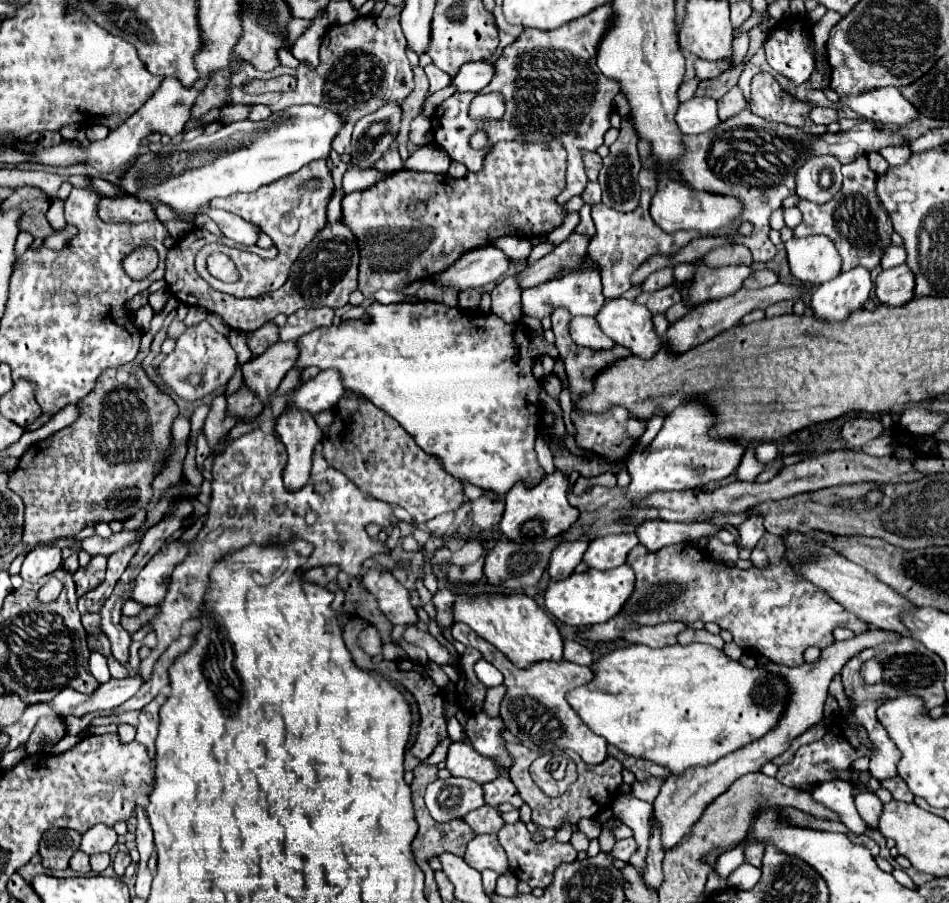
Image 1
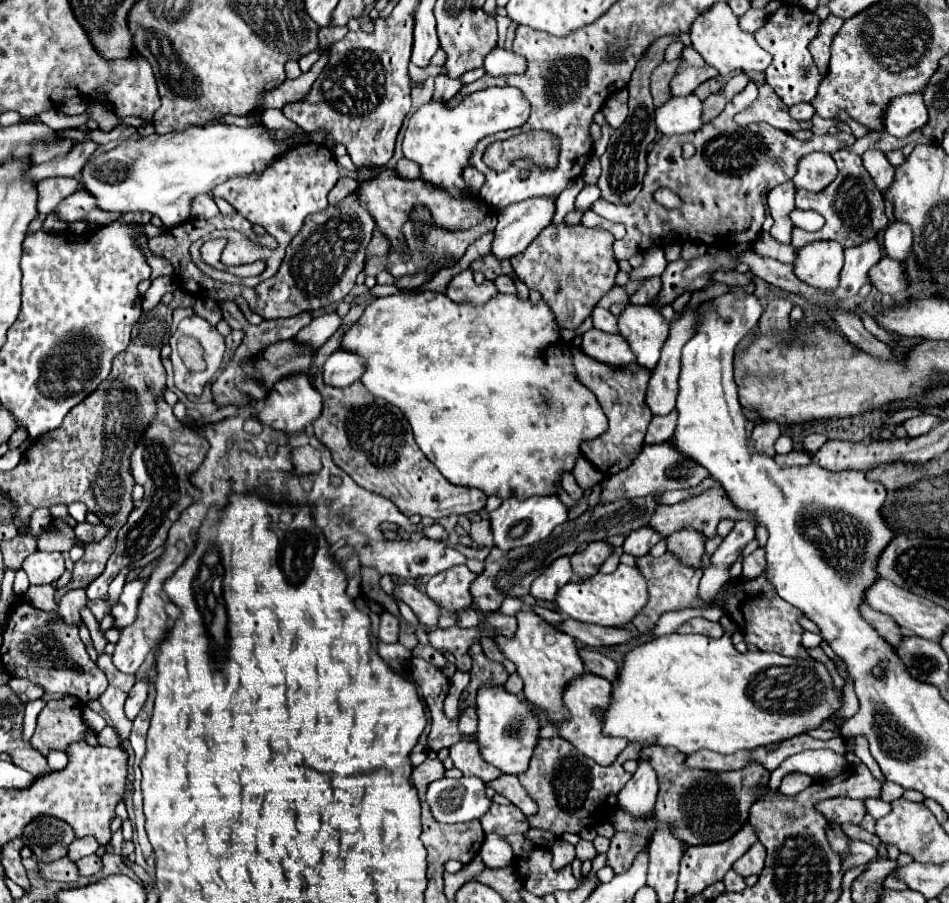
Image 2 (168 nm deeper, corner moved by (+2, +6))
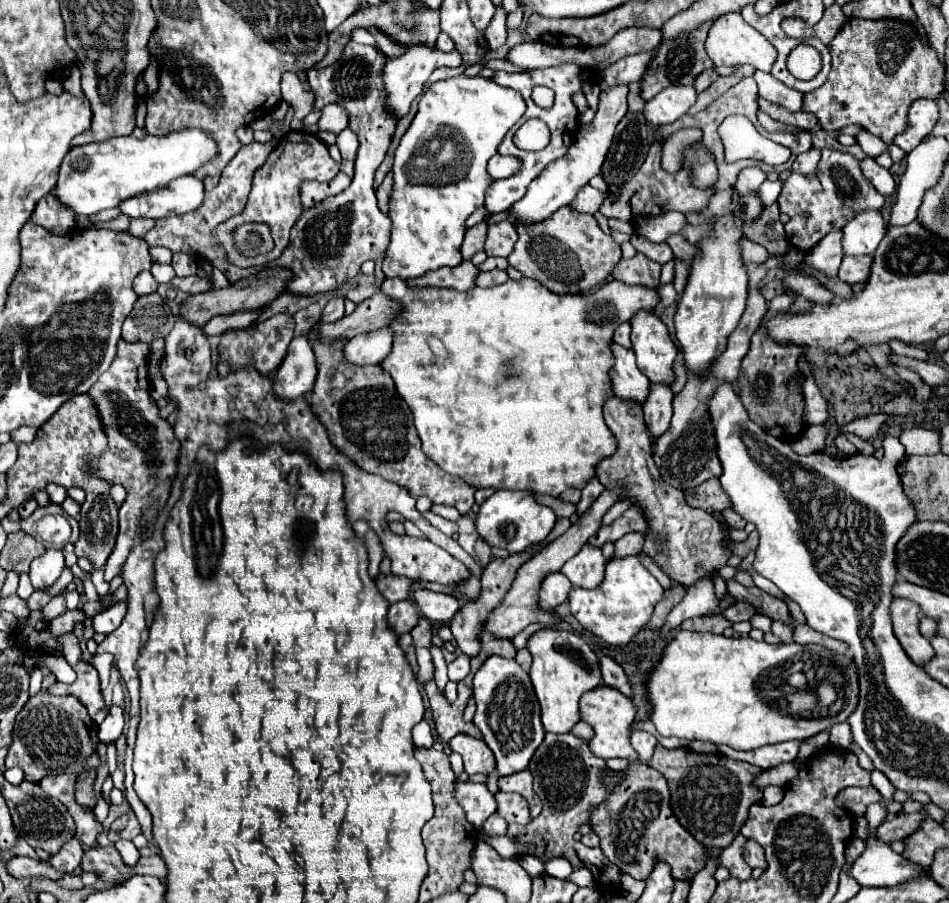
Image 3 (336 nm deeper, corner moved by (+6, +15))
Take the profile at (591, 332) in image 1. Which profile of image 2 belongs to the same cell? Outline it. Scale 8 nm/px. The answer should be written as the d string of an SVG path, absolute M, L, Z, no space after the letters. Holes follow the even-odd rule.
M590 328L588 332L582 334L582 350L602 362L602 364L608 364L612 368L628 368L630 364L634 364L634 354L628 346L628 342L618 336L618 334L606 334L606 332L600 332L596 328Z

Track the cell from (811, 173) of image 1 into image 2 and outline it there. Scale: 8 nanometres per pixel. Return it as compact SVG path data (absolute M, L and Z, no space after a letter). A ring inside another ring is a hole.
M812 152L798 162L798 172L794 176L796 188L804 188L810 192L824 190L834 178L838 170L830 154L826 152Z

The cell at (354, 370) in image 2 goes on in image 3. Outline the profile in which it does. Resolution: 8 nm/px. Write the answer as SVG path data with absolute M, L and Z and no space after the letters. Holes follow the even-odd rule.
M382 327L364 335L356 335L344 345L344 359L352 365L378 365L388 353L392 345L390 327Z

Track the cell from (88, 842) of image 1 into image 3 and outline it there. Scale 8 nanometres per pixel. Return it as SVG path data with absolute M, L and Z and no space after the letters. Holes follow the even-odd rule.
M72 837L70 841L66 841L62 845L62 849L50 857L50 863L54 869L62 871L62 873L72 873L78 865L80 865L80 859L82 859L82 843Z

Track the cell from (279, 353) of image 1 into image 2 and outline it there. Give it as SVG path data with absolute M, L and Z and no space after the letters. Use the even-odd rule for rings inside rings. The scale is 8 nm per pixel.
M328 312L322 314L318 318L314 318L306 328L302 328L298 332L298 336L294 340L298 340L298 344L310 344L310 346L322 346L342 324L342 318L336 312Z

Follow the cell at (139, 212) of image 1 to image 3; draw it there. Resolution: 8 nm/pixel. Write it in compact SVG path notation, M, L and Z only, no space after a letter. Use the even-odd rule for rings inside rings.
M50 193L36 205L32 221L50 229L50 233L70 233L70 229L76 227L76 213L62 205L54 193Z

